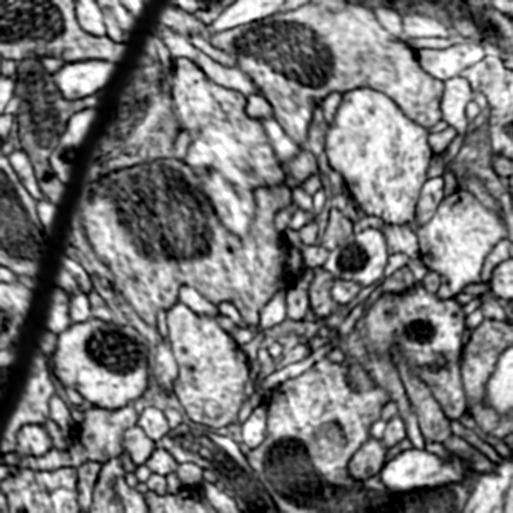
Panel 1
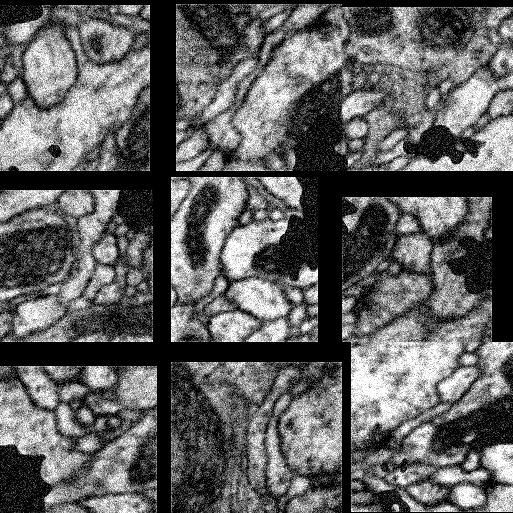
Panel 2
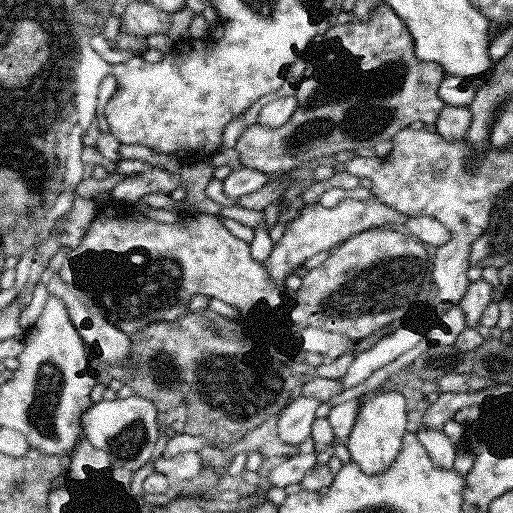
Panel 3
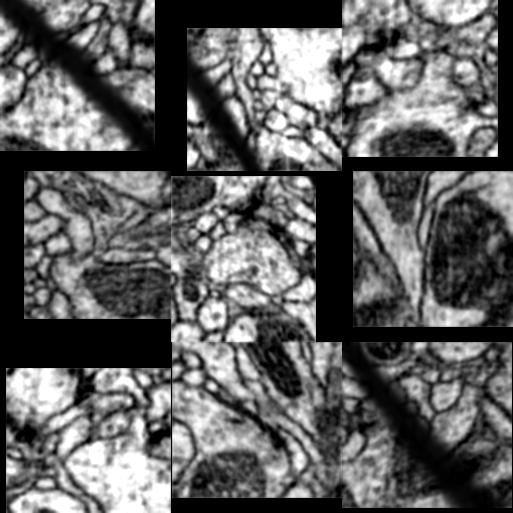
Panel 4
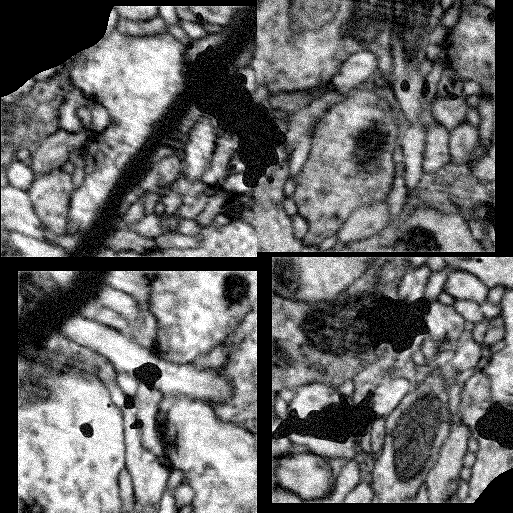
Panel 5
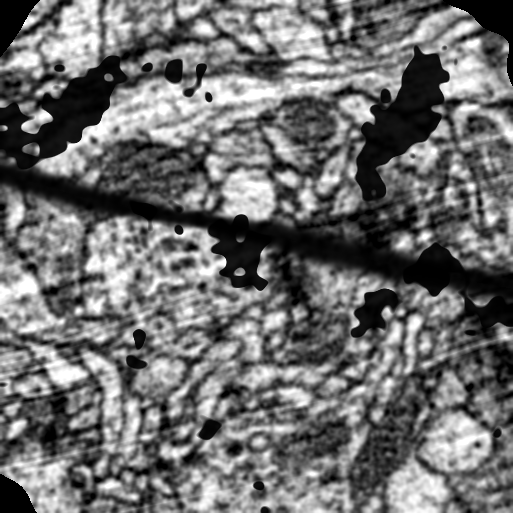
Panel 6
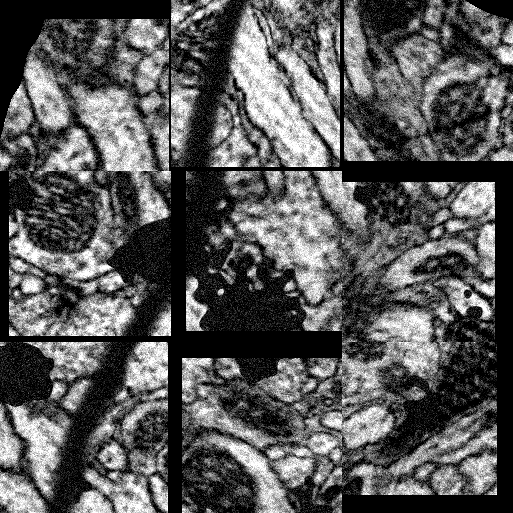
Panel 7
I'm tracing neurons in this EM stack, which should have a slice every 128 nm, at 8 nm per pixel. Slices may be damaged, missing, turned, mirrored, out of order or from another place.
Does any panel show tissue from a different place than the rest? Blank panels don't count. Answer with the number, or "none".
6

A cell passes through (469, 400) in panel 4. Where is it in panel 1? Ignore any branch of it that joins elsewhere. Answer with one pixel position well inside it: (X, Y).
(231, 141)

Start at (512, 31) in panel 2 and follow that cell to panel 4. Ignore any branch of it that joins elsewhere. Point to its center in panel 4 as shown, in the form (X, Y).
(30, 256)

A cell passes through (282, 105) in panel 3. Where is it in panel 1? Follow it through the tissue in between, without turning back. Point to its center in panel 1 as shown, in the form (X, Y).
(363, 255)

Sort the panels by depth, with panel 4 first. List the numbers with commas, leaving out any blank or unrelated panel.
4, 1, 5, 3, 2, 7

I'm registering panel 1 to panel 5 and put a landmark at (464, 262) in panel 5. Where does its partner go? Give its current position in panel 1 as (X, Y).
(82, 339)

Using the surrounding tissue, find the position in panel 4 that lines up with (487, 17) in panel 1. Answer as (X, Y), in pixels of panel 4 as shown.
(281, 348)

